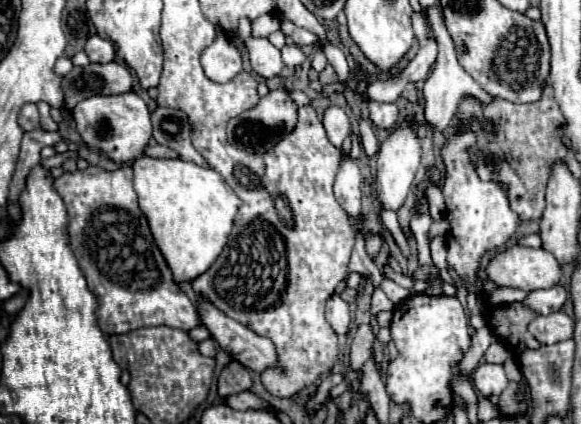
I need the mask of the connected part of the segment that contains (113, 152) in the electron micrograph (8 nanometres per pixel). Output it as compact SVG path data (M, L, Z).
M133 91L83 99L73 111L73 121L83 141L89 147L103 151L115 163L133 163L137 157L143 155L151 139L151 113L145 101Z

